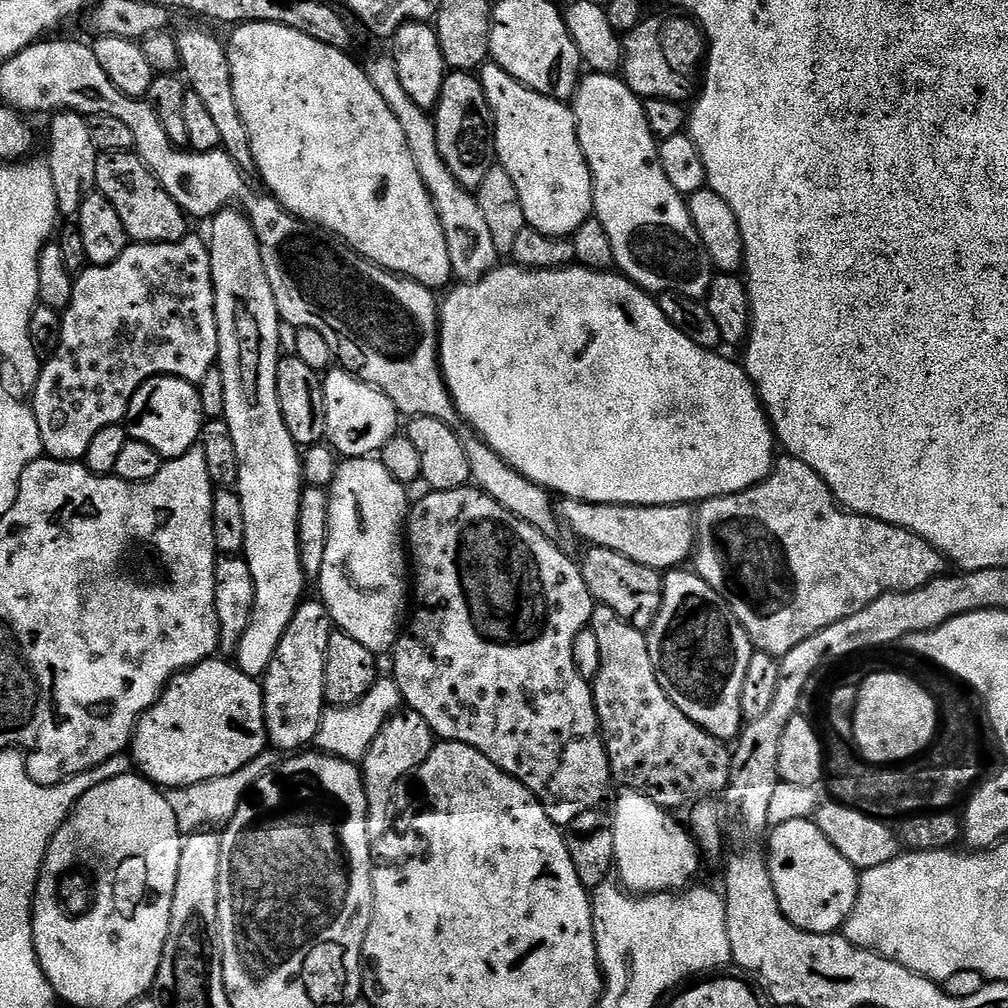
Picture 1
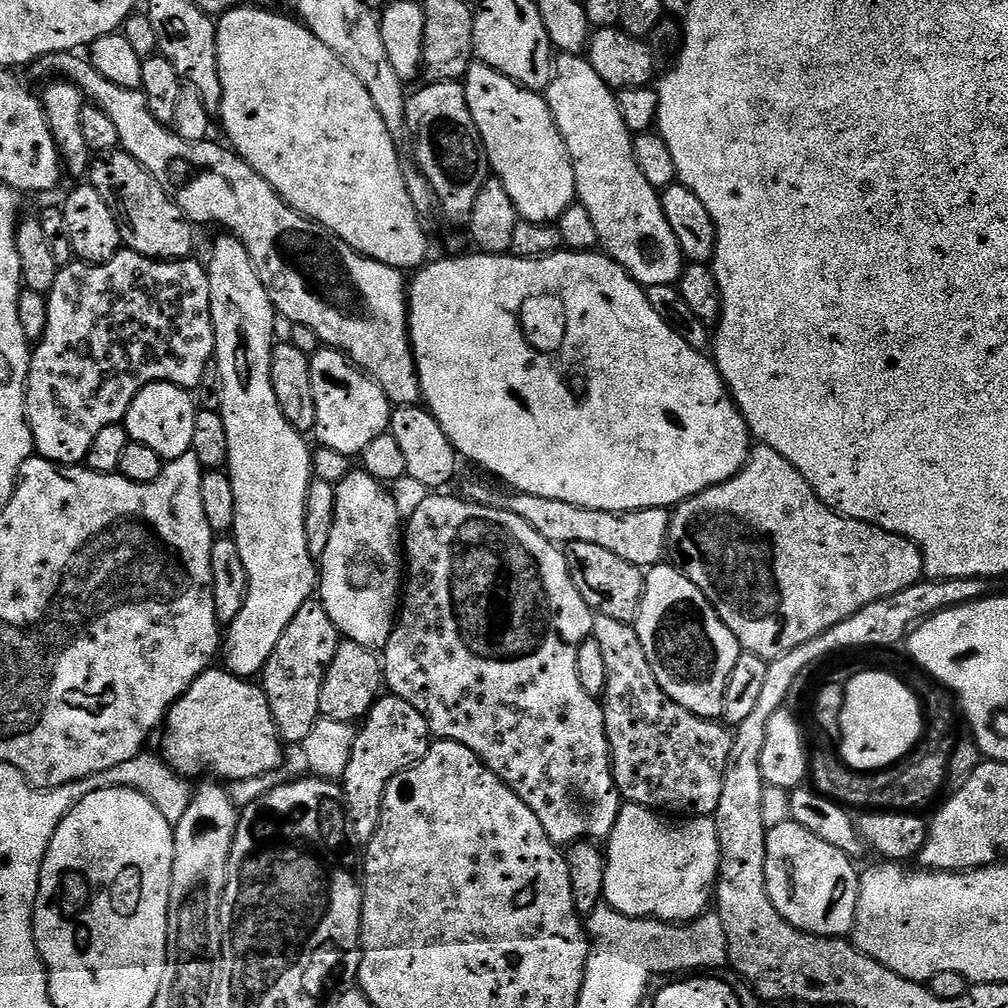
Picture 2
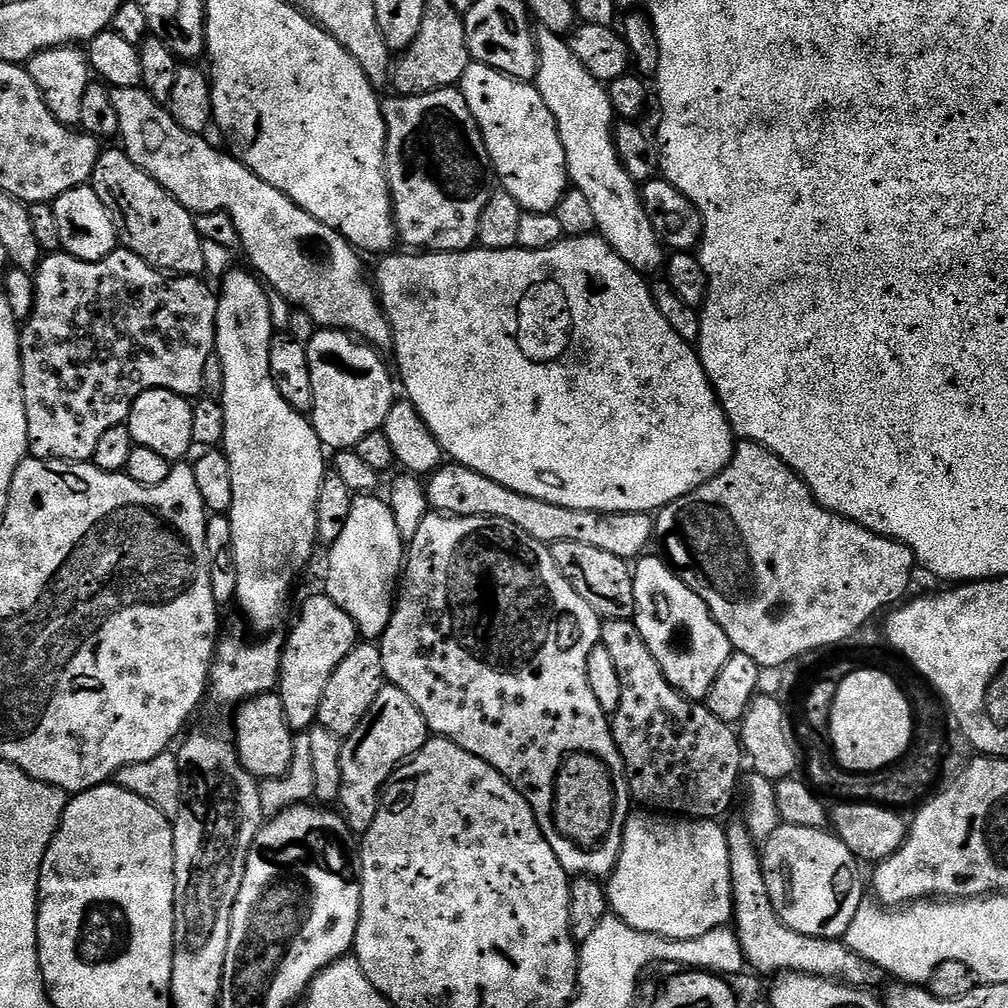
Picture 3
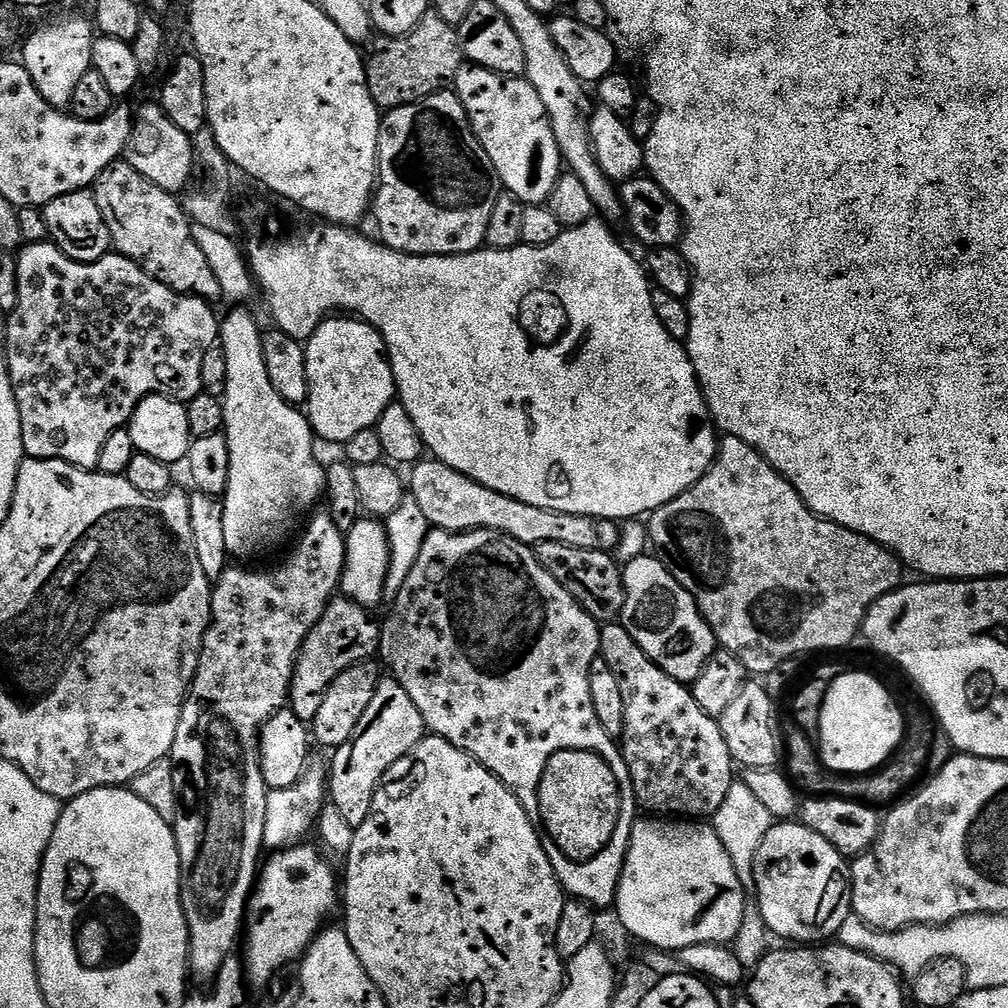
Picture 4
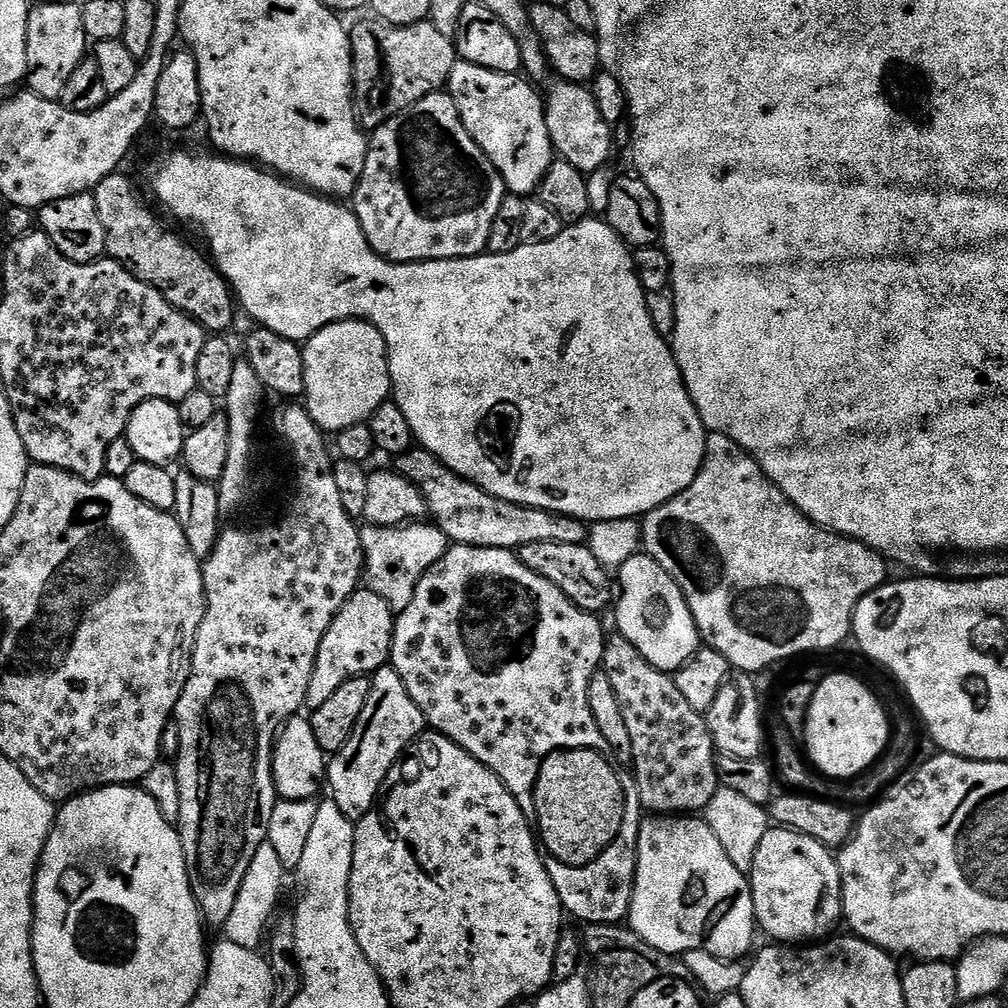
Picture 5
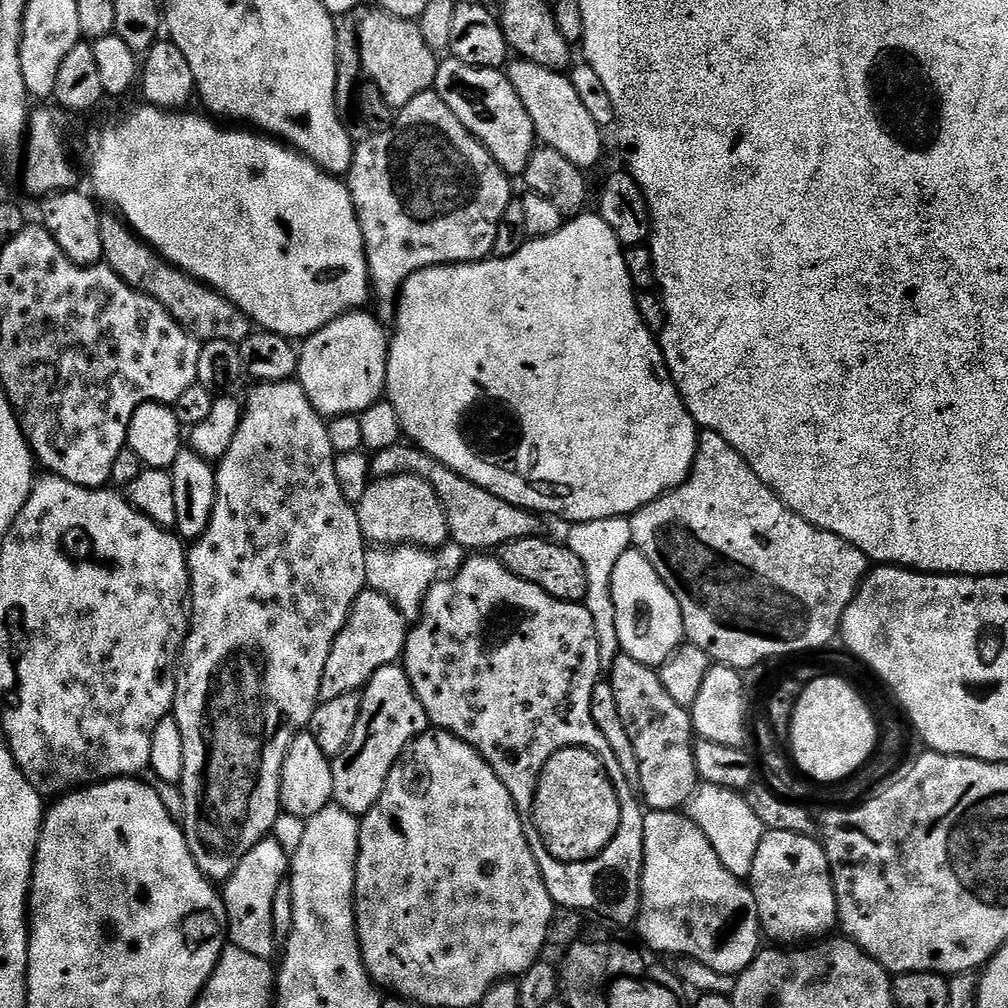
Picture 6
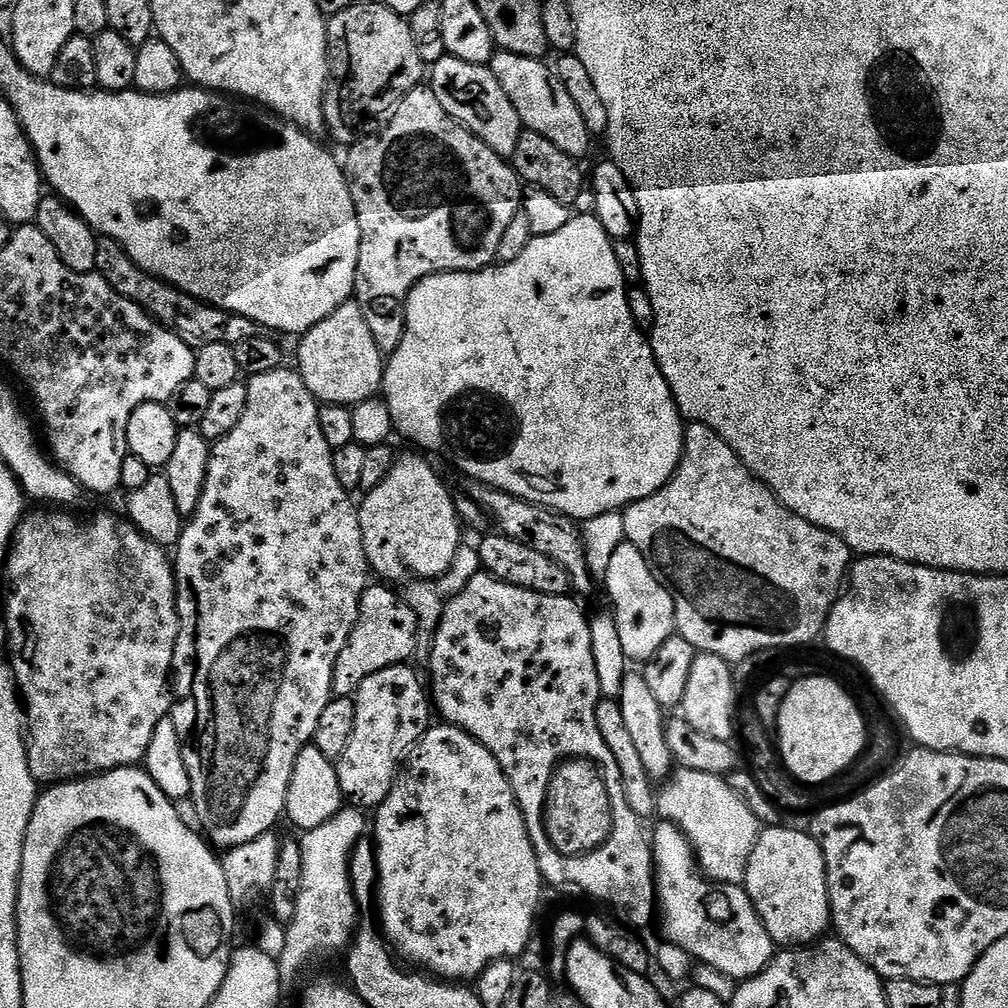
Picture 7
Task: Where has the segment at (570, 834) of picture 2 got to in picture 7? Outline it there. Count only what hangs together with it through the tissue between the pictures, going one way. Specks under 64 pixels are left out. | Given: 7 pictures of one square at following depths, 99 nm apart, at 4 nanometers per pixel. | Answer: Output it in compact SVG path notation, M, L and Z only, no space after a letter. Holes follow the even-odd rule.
M480 571L477 576L470 578L470 582L466 582L466 586L459 592L457 596L452 597L448 604L444 607L444 612L440 615L440 621L436 627L436 634L432 637L432 651L427 653L428 672L432 675L432 684L430 680L430 700L440 711L439 719L445 724L450 724L454 728L460 728L466 734L470 734L482 746L486 746L486 750L490 750L490 754L494 754L494 758L498 762L498 766L502 766L502 774L506 774L506 778L510 782L510 786L516 795L518 806L524 815L526 822L526 830L530 842L536 851L538 858L538 866L540 867L540 875L545 881L548 880L552 884L569 884L572 888L581 888L588 896L593 896L596 900L601 900L604 904L609 904L620 917L626 921L627 927L632 930L641 930L651 922L652 916L657 915L658 904L656 901L656 874L652 866L652 845L646 839L646 828L642 825L641 817L634 814L634 810L630 810L630 805L626 803L626 794L622 790L622 778L618 774L618 762L614 762L614 754L610 754L610 750L606 746L606 742L602 742L602 734L598 734L598 718L596 717L596 707L601 700L602 695L599 690L598 673L594 666L594 653L591 650L591 626L589 617L584 617L584 612L575 604L577 601L571 595L567 596L547 596L546 594L538 594L534 590L526 590L518 586L510 586L506 582L496 580L488 575L485 571ZM558 756L592 756L596 760L600 760L602 764L606 764L608 776L612 780L610 794L612 794L612 802L614 802L614 814L616 814L616 830L614 830L614 840L610 846L606 846L602 852L594 854L592 858L584 858L584 860L566 860L560 858L554 850L550 850L548 842L544 840L542 834L542 826L538 824L540 820L540 808L542 808L542 796L544 796L544 788L546 788L546 780L548 780L548 772L554 764L554 760Z

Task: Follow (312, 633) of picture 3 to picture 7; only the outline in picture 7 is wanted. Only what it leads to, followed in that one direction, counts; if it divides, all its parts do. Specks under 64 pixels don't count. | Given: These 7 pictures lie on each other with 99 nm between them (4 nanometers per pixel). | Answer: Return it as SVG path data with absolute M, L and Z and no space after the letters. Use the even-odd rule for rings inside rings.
M376 582L369 586L360 599L360 616L352 628L350 638L334 662L332 695L355 697L356 692L378 670L386 670L395 664L408 664L412 655L417 655L416 637L418 625L414 610L403 599L391 592L391 587Z

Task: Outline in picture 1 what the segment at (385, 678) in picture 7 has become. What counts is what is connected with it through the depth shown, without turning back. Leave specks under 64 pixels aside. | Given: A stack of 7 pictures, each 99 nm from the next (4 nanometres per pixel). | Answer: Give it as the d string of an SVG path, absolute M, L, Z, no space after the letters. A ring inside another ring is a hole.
M411 710L397 712L384 723L382 730L378 730L378 736L374 738L366 758L362 761L369 833L376 834L389 827L390 813L394 808L394 793L398 785L411 776L418 766L422 766L422 762L426 762L433 747L434 737L426 718Z

